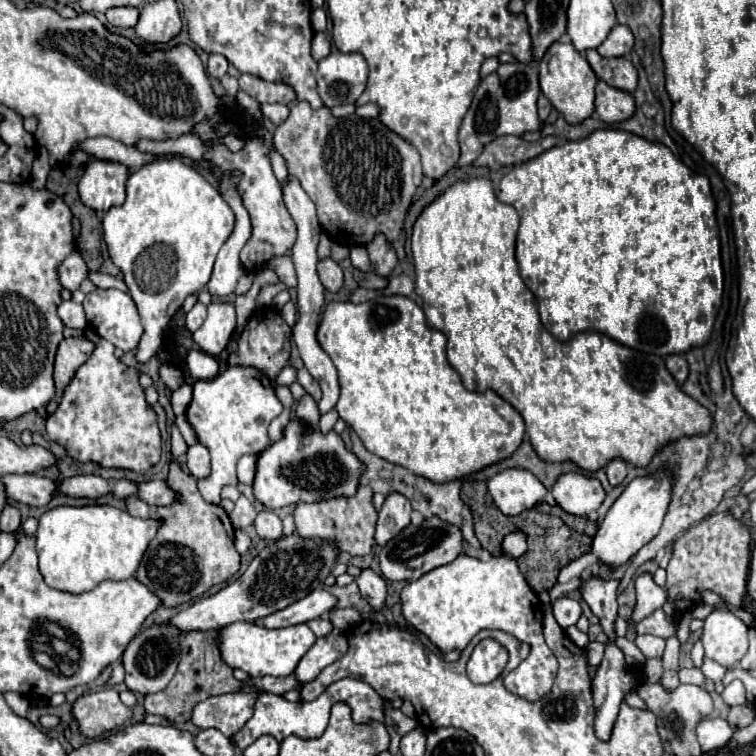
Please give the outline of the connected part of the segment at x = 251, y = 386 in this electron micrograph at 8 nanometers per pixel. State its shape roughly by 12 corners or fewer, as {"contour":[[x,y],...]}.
{"contour":[[256,367],[194,383],[186,419],[210,451],[202,499],[238,485],[238,459],[268,445],[280,413]]}

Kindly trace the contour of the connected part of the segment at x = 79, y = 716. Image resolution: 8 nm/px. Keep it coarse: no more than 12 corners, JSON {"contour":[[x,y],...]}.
{"contour":[[114,687],[78,697],[72,717],[84,737],[124,725],[132,709]]}

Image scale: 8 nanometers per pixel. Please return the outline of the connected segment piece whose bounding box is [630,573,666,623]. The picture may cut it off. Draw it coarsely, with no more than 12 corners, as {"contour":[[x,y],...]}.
{"contour":[[650,573],[636,577],[630,623],[662,607],[666,593]]}

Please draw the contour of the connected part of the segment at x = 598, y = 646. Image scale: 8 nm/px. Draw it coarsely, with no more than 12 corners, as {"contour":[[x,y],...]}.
{"contour":[[592,641],[588,645],[590,673],[602,661],[602,651],[608,643]]}

